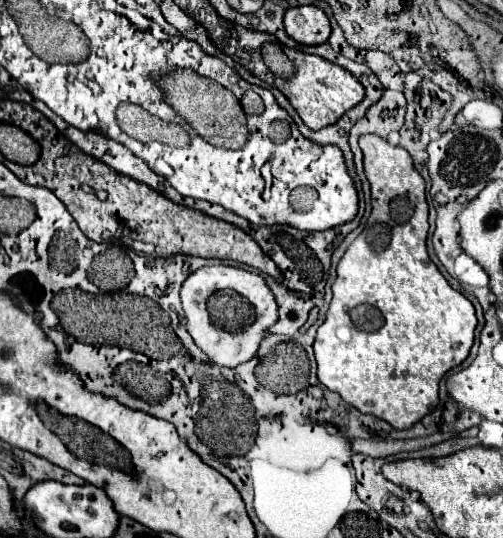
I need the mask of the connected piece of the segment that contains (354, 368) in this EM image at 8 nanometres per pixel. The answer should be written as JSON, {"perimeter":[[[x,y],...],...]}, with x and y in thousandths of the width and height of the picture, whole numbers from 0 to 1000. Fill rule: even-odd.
{"perimeter":[[[748,249],[716,253],[716,275],[724,283],[724,320],[728,320],[728,331],[736,335],[736,346],[740,346],[740,398],[736,398],[732,416],[720,428],[720,435],[692,457],[692,465],[676,480],[676,491],[672,491],[672,502],[668,502],[672,513],[668,513],[668,520],[660,528],[664,554],[660,554],[656,572],[648,580],[644,602],[632,610],[632,621],[628,621],[628,632],[624,632],[624,662],[628,662],[628,673],[632,673],[632,706],[652,725],[672,729],[680,736],[680,743],[688,743],[696,755],[712,758],[716,766],[751,773],[751,777],[767,781],[775,792],[783,792],[787,799],[807,799],[807,796],[823,792],[831,781],[839,781],[851,766],[859,766],[871,755],[871,710],[891,688],[899,688],[903,680],[918,677],[926,669],[926,662],[934,658],[934,647],[942,639],[942,613],[946,613],[950,595],[946,595],[946,580],[942,580],[942,569],[934,565],[934,558],[926,550],[918,550],[915,543],[907,543],[887,524],[887,517],[875,509],[867,491],[855,487],[855,476],[851,476],[851,465],[847,465],[847,439],[851,439],[847,338],[831,323],[831,316],[823,312],[819,290],[799,271],[779,271],[763,257],[755,257]]]}

